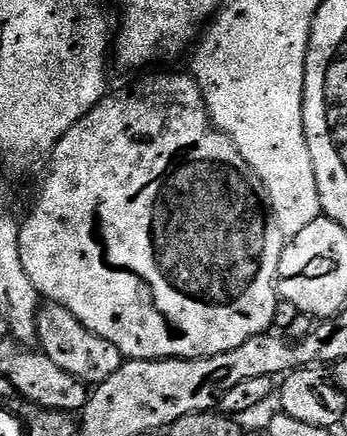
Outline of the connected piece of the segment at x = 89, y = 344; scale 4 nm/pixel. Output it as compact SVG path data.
M48 303L42 304L37 311L37 338L40 352L47 354L58 367L63 367L67 375L82 381L87 387L102 385L123 363L119 347L115 343L107 343L107 339L99 339L67 307L59 307Z

